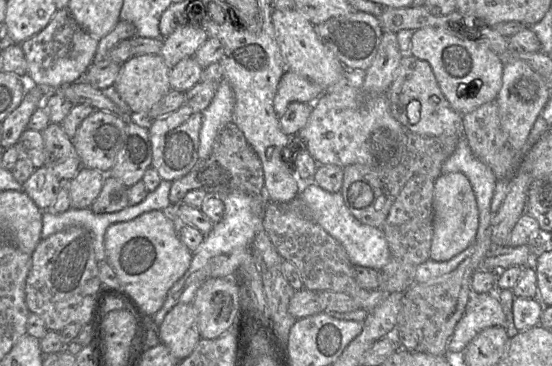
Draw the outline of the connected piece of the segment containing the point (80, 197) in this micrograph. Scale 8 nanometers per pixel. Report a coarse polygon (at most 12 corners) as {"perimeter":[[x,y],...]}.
{"perimeter":[[82,166],[69,190],[71,208],[91,207],[103,187],[102,172]]}

